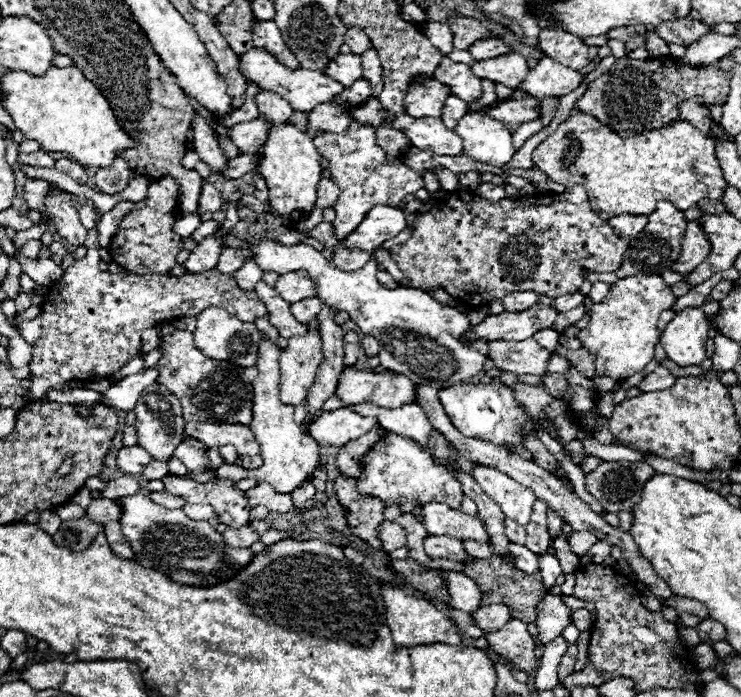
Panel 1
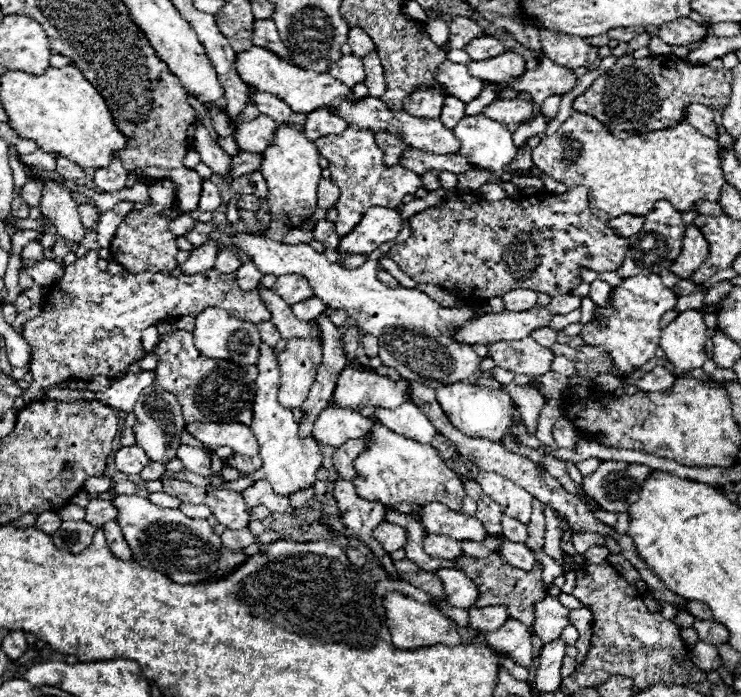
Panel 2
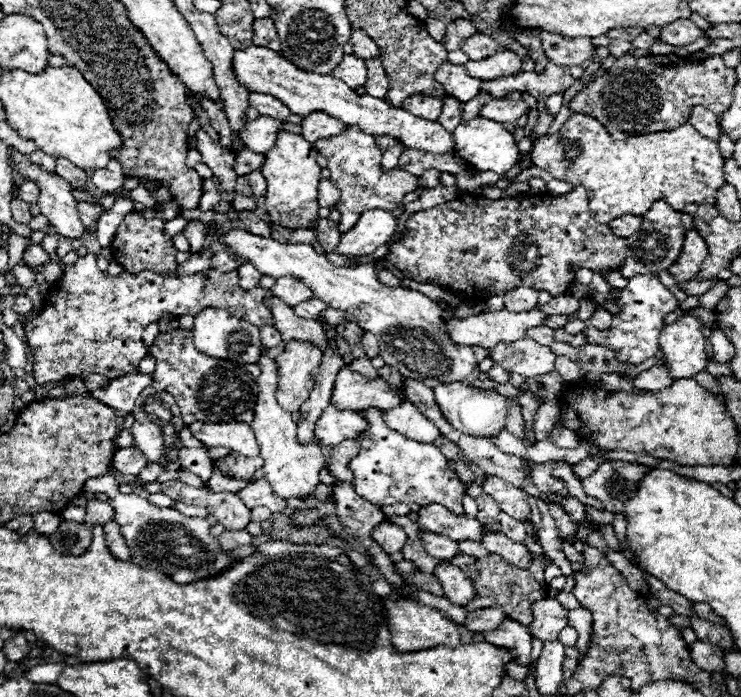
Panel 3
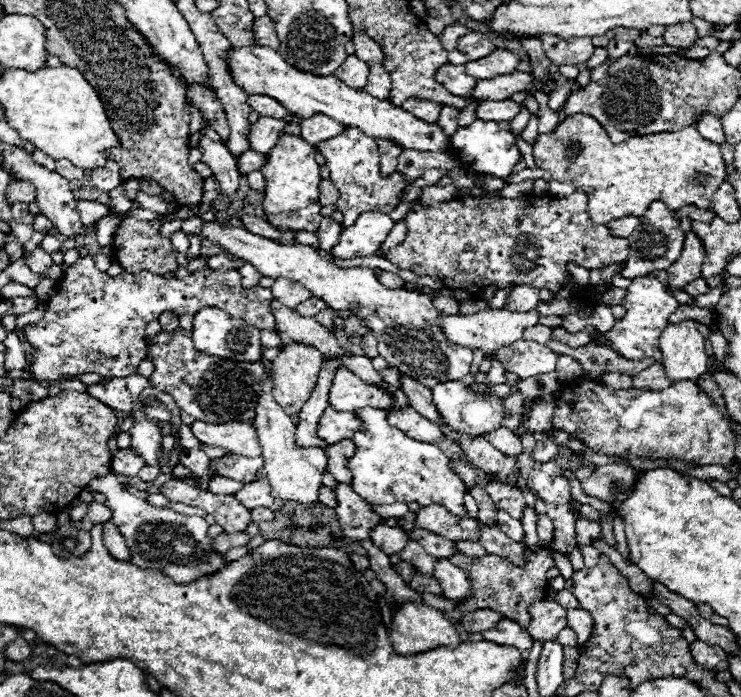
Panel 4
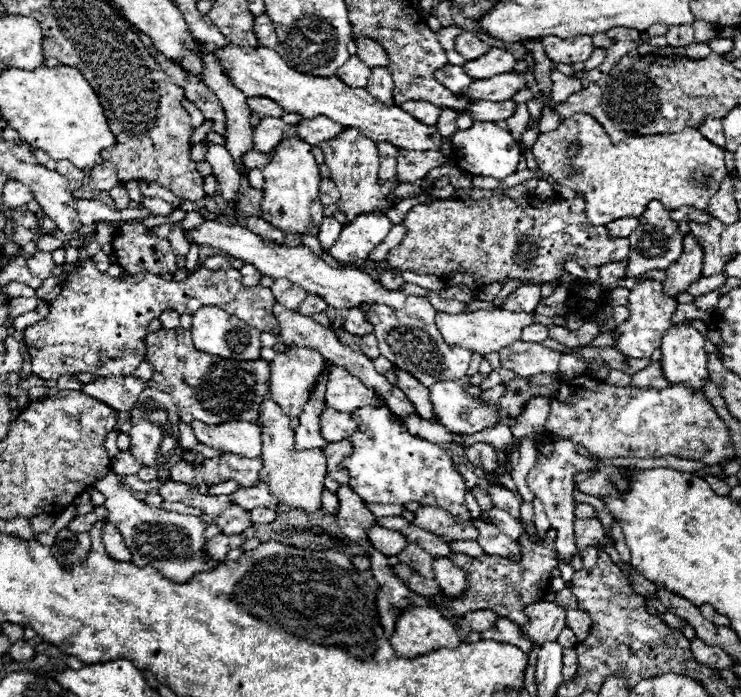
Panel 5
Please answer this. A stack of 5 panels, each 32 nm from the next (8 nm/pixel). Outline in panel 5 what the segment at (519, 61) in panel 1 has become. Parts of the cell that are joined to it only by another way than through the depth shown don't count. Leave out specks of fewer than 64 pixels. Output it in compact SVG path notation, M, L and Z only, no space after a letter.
M492 48L490 52L486 52L486 56L480 56L478 60L470 60L462 64L464 72L474 80L484 80L496 74L512 72L514 66L516 66L516 58L510 52L500 48Z

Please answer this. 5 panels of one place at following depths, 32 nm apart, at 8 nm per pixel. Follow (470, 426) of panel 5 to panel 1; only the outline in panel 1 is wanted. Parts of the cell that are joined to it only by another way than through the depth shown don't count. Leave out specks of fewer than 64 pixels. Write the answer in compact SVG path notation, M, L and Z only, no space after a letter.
M456 384L454 388L440 388L438 398L442 402L444 412L450 416L452 424L464 434L464 436L490 440L498 446L512 446L512 452L532 460L532 454L524 450L522 444L522 430L524 434L538 434L532 424L526 422L526 416L522 412L522 406L514 400L512 392L504 384Z

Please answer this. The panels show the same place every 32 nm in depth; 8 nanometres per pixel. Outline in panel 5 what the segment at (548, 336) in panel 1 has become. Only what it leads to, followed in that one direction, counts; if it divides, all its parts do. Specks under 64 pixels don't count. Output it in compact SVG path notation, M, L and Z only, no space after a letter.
M530 324L522 330L520 340L524 342L544 342L548 338L548 328L542 324Z

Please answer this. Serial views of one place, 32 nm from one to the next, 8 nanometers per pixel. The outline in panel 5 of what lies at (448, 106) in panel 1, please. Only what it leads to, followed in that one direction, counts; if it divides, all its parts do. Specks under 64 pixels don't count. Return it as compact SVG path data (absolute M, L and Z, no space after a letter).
M442 108L436 128L438 128L438 132L442 132L442 136L452 136L456 132L456 114L452 108Z

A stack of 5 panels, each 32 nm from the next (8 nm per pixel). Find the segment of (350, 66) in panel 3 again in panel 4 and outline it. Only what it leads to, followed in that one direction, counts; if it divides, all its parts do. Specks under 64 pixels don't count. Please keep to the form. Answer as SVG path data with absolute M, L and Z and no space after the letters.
M348 56L346 62L334 72L334 76L346 82L350 88L364 88L368 82L368 74L370 74L368 64L356 56Z

